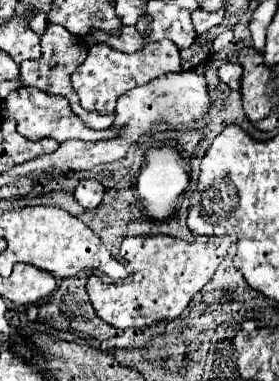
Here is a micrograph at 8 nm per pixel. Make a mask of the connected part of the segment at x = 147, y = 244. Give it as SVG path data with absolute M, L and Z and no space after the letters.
M171 235L125 237L121 245L123 259L131 265L131 275L109 287L105 297L93 297L91 277L87 279L89 301L95 313L113 327L145 327L163 319L175 319L189 305L191 297L205 287L215 269L227 255L231 241L227 235L207 237L207 241L181 241Z

